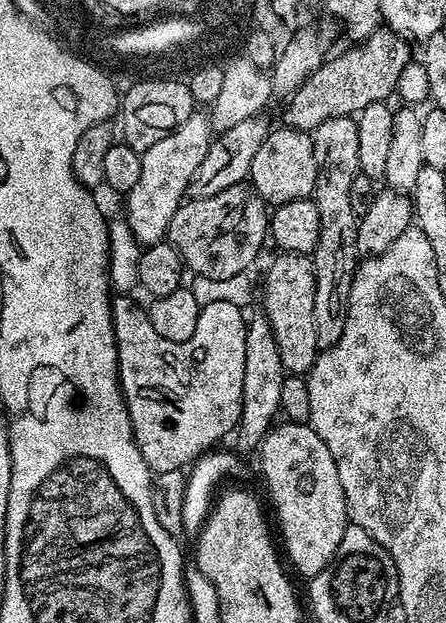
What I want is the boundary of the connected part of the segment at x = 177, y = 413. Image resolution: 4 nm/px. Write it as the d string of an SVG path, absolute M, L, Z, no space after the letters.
M119 295L111 302L119 386L123 388L131 430L152 474L186 470L239 424L248 318L233 303L209 303L199 310L197 331L189 339L173 343L173 339L161 339L153 331L148 310L133 298Z

